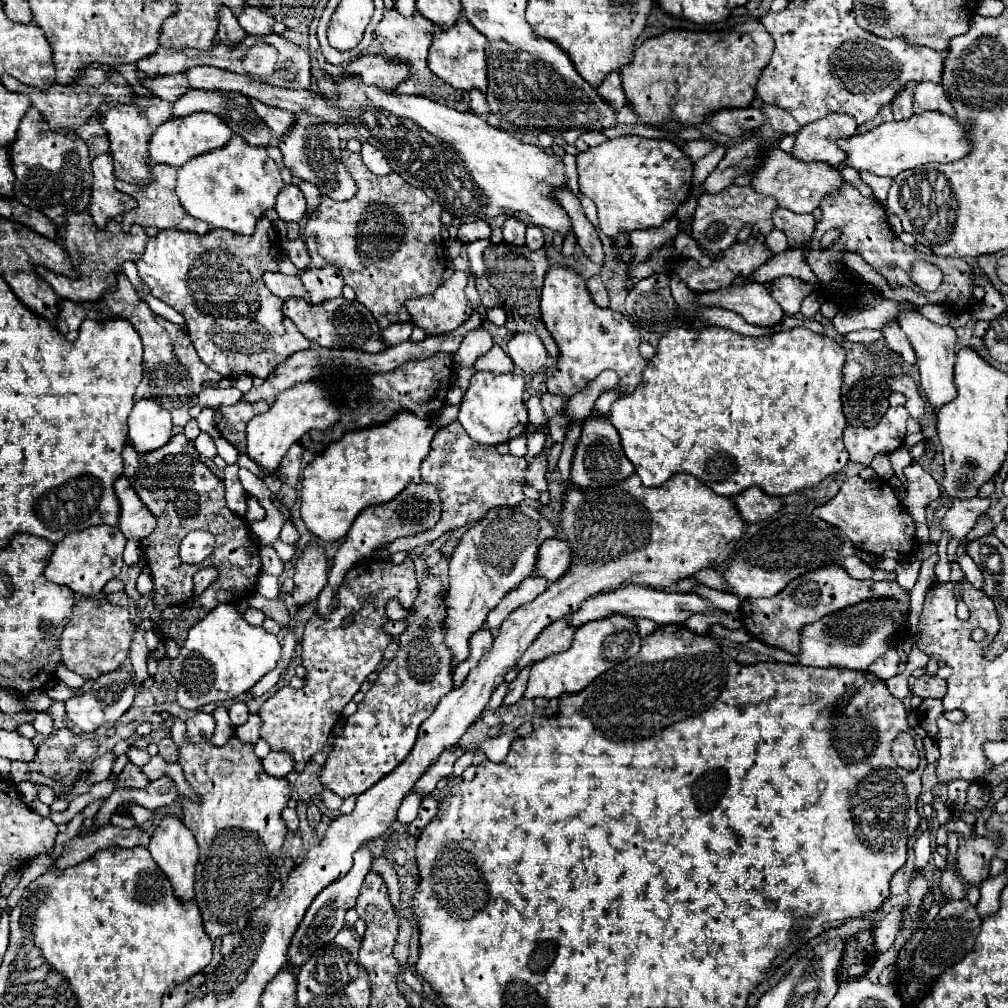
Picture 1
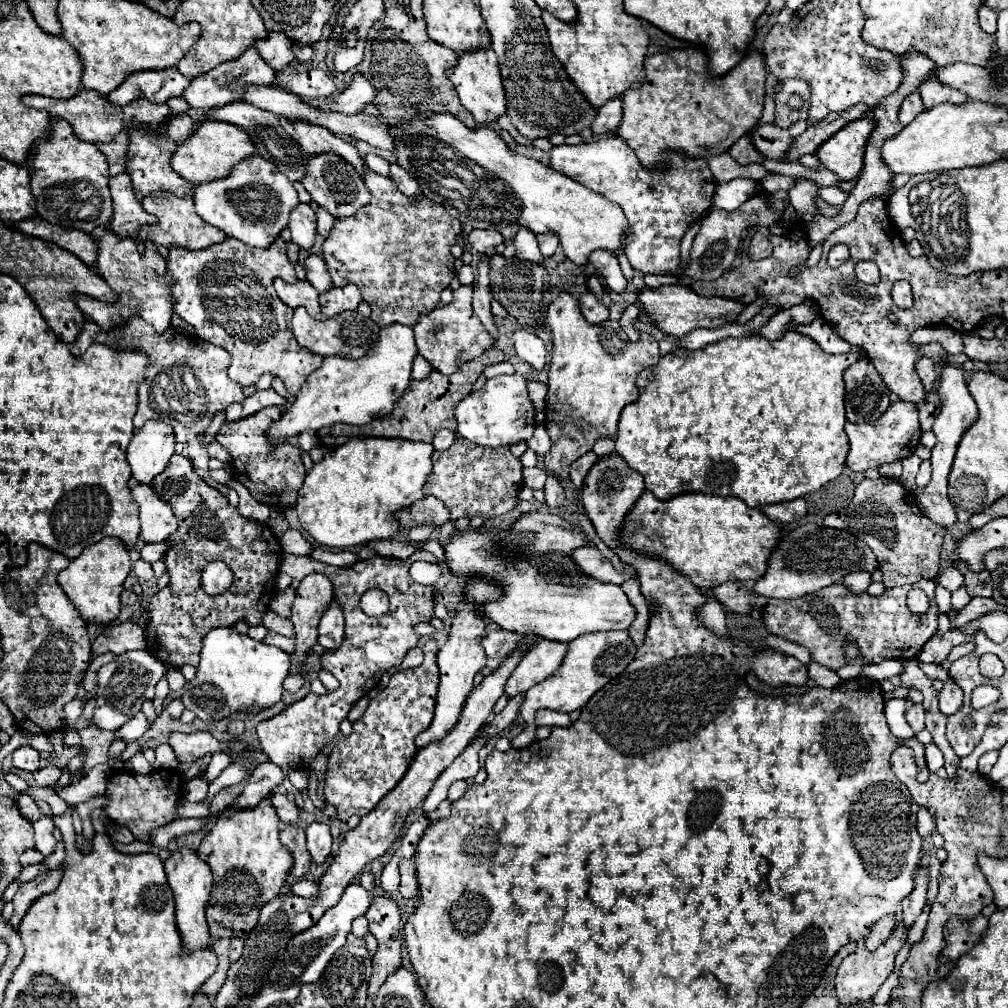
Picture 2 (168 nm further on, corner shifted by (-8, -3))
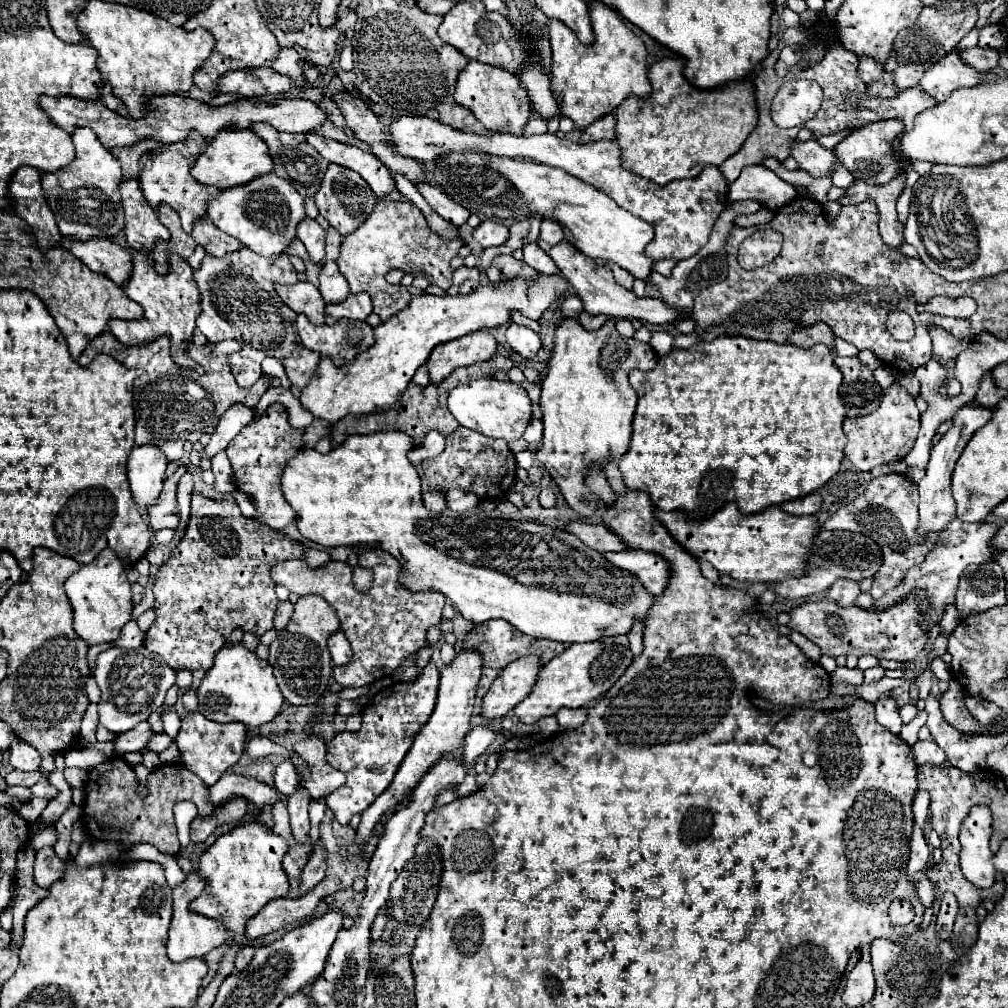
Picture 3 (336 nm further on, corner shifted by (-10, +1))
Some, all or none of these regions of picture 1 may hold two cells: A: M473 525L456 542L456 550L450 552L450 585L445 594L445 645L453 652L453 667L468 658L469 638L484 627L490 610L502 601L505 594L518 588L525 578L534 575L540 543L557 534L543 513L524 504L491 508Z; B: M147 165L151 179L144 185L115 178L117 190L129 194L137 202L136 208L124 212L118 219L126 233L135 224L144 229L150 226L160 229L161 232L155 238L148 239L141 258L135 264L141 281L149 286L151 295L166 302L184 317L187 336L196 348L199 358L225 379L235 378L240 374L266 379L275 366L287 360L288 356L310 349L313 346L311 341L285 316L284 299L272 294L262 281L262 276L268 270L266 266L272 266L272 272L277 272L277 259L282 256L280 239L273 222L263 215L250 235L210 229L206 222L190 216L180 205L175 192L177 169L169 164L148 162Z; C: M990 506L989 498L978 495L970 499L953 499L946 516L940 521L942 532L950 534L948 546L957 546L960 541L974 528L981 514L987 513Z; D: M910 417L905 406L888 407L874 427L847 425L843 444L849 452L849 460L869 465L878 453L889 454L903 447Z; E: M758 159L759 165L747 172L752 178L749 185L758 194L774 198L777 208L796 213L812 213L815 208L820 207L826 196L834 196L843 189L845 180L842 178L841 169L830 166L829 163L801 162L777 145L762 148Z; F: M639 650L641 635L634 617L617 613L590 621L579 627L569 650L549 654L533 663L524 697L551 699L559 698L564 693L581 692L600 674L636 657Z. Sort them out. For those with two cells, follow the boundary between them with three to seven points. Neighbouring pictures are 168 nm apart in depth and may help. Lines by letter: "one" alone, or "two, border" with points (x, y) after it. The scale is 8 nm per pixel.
A: one
B: two, border (210, 229), (205, 233), (175, 227), (165, 228), (161, 231)
C: one
D: one
E: one
F: one

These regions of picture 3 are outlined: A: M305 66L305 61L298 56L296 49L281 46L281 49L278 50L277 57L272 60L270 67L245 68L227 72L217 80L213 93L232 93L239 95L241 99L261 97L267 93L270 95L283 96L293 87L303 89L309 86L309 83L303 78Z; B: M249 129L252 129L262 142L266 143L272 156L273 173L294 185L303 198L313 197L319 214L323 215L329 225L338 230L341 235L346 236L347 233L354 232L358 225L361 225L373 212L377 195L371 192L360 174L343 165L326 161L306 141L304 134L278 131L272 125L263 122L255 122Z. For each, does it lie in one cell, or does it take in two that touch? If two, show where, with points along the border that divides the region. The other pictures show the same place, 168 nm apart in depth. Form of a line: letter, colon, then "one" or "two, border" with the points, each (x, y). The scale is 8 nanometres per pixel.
A: two, border (269, 67), (287, 75), (294, 82), (294, 86)
B: two, border (329, 163), (321, 180), (313, 196)

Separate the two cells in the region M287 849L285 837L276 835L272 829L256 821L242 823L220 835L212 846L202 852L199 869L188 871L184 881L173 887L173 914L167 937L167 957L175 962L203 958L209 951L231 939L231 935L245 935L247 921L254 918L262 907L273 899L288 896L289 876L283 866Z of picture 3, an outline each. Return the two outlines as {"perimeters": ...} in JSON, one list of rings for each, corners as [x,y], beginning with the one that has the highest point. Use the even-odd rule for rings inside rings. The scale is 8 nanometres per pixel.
{"perimeters":[[[[256,821],[242,823],[220,835],[199,858],[198,870],[205,886],[190,904],[191,911],[222,923],[232,936],[245,935],[247,921],[254,918],[262,907],[273,899],[288,896],[289,876],[283,866],[287,849],[285,837],[276,835],[272,829]]],[[[196,868],[185,874],[184,881],[180,885],[173,887],[173,914],[170,922],[169,937],[167,937],[167,957],[171,961],[181,962],[185,959],[203,958],[212,949],[231,939],[230,932],[222,923],[191,911],[190,904],[205,886],[201,873]]]]}

